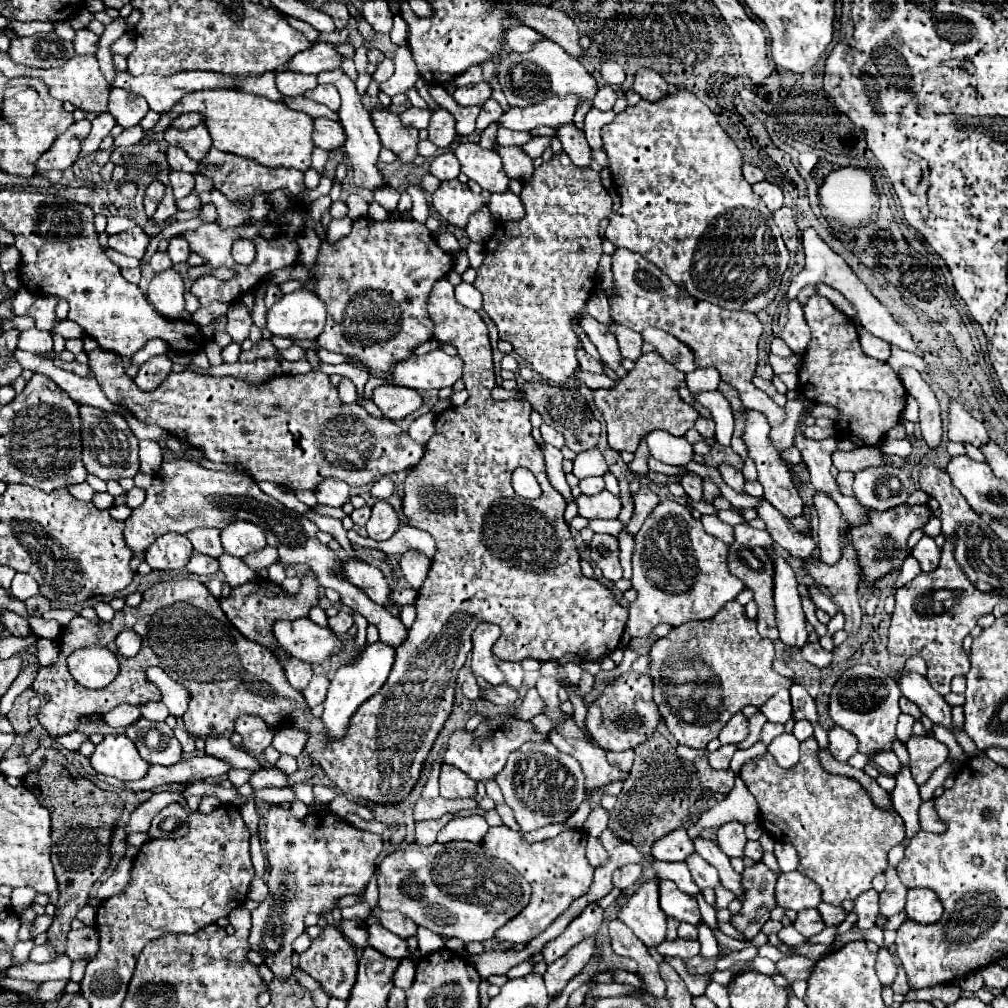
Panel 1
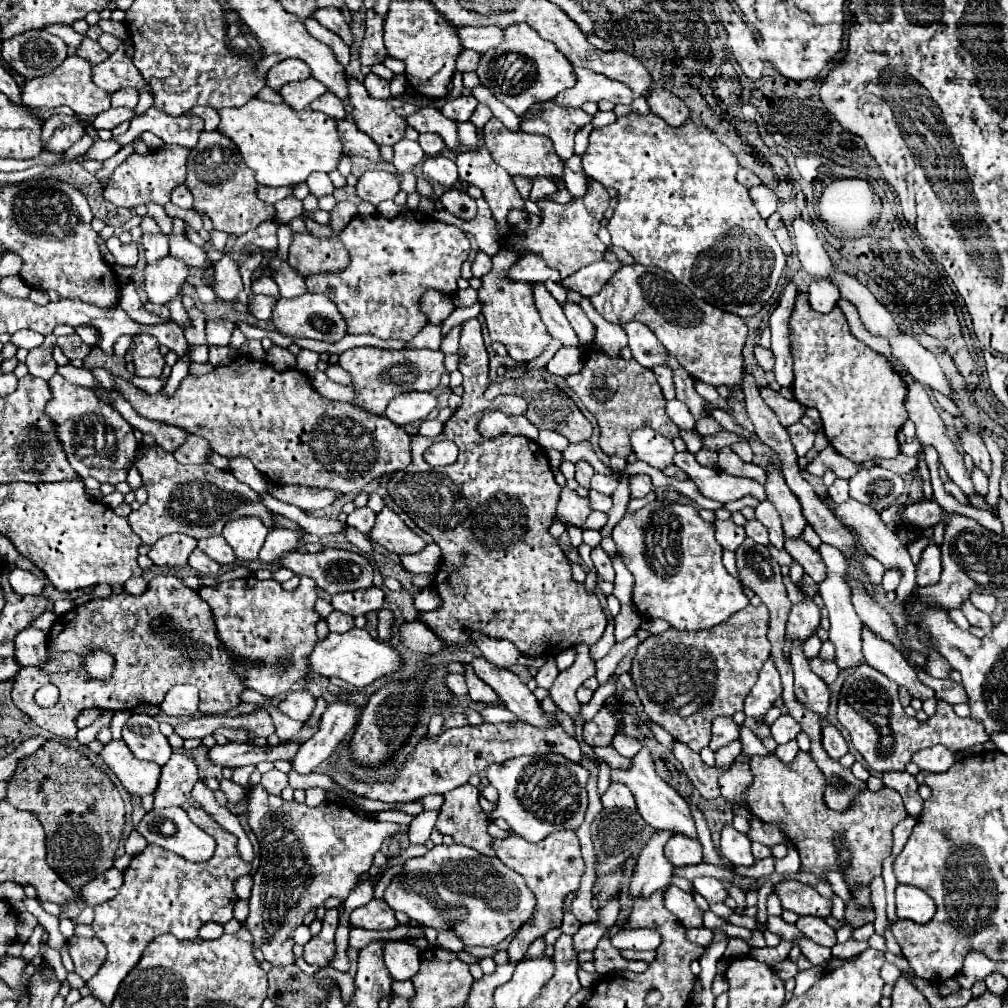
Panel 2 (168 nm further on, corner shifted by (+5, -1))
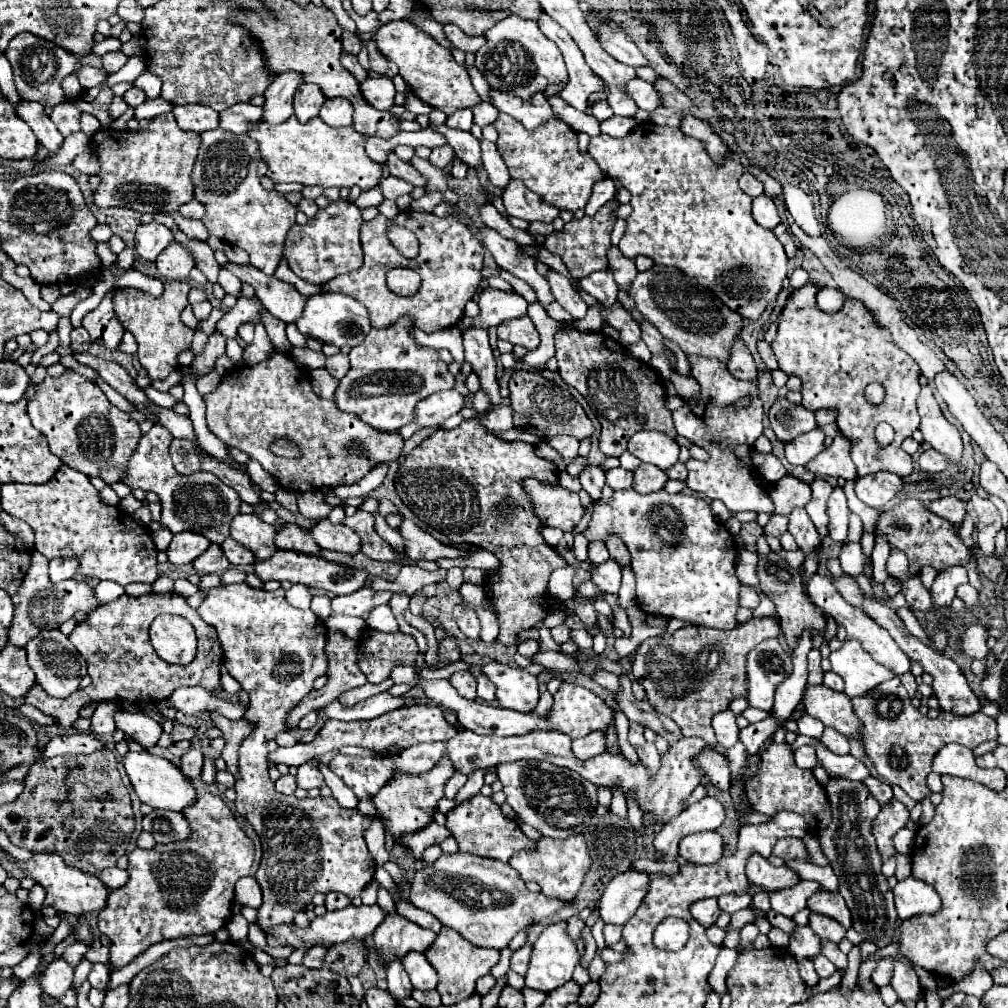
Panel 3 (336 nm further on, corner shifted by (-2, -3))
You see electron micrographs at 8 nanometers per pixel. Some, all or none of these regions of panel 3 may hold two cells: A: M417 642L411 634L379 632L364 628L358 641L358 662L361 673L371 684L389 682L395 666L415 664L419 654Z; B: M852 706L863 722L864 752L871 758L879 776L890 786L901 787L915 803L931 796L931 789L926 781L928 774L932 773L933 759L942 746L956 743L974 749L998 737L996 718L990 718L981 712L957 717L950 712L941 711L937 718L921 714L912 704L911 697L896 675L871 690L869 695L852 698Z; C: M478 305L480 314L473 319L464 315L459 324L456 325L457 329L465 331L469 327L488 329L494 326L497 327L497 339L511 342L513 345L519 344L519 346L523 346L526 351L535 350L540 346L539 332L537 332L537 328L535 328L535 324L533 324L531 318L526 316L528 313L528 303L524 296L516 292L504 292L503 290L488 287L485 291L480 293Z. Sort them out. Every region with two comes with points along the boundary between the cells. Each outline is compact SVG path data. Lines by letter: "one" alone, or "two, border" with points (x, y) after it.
A: one
B: one
C: two, border (525, 315), (505, 320), (497, 327)

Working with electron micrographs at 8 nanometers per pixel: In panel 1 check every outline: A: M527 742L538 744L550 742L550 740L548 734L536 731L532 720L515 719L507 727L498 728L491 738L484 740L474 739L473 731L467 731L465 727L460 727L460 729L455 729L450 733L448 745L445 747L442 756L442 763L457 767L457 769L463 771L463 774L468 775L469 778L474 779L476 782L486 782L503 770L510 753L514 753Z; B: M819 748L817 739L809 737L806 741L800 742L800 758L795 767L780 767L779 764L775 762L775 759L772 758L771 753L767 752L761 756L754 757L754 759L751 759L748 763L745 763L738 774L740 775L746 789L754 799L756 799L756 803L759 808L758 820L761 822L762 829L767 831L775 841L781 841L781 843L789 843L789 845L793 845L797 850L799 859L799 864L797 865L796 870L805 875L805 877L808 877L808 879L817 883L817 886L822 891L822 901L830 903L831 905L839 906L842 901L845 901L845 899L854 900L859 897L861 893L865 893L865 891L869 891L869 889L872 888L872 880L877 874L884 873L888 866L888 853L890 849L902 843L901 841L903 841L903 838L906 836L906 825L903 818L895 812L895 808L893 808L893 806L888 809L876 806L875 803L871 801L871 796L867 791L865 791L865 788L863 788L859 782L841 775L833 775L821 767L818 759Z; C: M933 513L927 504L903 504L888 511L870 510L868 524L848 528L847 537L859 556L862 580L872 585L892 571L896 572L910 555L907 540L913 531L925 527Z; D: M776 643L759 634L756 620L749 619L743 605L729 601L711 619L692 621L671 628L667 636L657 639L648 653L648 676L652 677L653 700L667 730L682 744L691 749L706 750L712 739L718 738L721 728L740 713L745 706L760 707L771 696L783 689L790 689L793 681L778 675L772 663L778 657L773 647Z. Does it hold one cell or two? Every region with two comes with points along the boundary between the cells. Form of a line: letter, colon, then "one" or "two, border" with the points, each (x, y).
A: one
B: one
C: one
D: one

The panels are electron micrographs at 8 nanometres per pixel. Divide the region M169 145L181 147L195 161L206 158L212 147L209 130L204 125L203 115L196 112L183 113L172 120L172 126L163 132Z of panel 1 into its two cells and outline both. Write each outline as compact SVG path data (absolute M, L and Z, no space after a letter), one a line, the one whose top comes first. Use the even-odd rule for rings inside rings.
M196 112L183 113L172 120L172 127L180 130L190 129L190 127L196 127L199 123L204 122L203 115Z
M204 122L186 130L180 130L170 126L165 129L163 135L169 145L176 145L176 147L183 148L187 156L195 159L195 161L201 161L201 159L206 158L207 153L212 147L209 130L204 125Z

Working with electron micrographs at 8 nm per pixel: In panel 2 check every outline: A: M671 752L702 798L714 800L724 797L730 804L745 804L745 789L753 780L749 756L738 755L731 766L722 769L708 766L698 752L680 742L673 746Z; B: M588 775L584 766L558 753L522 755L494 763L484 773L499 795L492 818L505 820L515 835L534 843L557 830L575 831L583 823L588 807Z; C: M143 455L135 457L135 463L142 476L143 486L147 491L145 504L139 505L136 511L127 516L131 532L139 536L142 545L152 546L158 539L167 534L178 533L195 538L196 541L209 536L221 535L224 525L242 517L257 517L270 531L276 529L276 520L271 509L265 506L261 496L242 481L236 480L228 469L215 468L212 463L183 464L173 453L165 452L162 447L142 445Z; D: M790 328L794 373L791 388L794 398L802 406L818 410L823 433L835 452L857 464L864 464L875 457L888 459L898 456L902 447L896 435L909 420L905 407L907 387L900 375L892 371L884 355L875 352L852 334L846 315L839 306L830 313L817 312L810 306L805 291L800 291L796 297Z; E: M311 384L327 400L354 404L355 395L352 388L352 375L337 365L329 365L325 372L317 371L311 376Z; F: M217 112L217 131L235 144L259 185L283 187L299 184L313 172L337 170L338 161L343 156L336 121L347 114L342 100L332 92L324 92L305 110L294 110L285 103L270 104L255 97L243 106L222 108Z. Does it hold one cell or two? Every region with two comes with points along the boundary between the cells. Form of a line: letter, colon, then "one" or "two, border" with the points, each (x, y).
A: two, border (725, 769), (718, 778), (721, 796)
B: one
C: one
D: one
E: two, border (325, 372), (332, 380), (344, 385), (351, 385)
F: two, border (309, 107), (329, 115), (335, 121)

